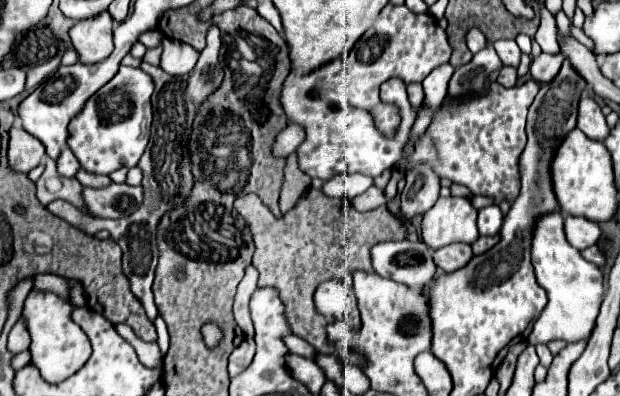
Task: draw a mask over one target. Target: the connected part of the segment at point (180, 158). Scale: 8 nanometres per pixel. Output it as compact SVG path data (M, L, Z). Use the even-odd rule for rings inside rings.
M211 26L207 32L207 46L201 50L201 56L195 64L195 68L189 74L183 76L169 76L167 72L161 72L159 66L153 66L149 62L143 62L141 68L153 78L155 92L151 96L153 104L153 128L151 128L151 140L141 156L141 170L143 170L143 188L145 188L145 200L139 206L137 212L133 212L127 218L121 220L109 220L91 216L79 212L73 204L67 200L53 200L47 210L55 216L63 218L65 222L81 228L89 235L95 235L100 230L111 232L113 240L123 246L123 272L127 274L133 294L143 304L147 316L155 320L157 308L153 302L153 276L159 260L159 248L157 248L157 224L163 214L171 212L173 208L179 208L187 198L191 198L191 190L195 186L193 174L191 174L191 154L189 154L189 140L193 132L193 120L207 96L219 88L223 80L223 72L219 66L219 50L221 50L221 38L217 26Z

